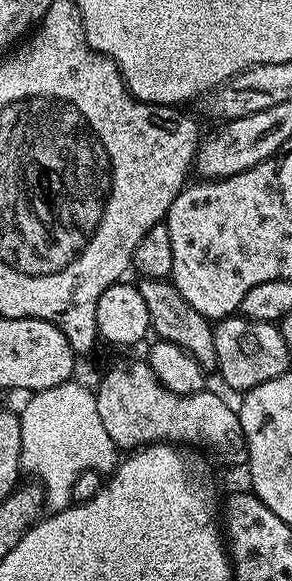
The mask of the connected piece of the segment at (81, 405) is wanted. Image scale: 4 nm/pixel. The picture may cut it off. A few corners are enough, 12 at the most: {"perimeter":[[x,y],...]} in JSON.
{"perimeter":[[67,380],[18,413],[21,468],[51,512],[121,456],[95,393]]}

